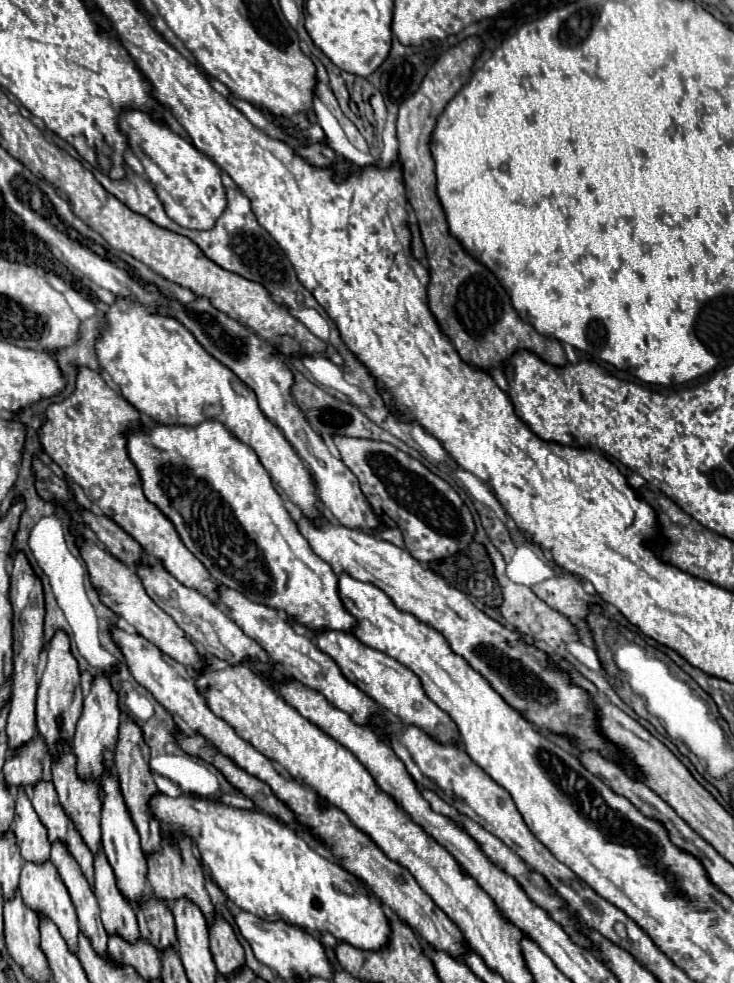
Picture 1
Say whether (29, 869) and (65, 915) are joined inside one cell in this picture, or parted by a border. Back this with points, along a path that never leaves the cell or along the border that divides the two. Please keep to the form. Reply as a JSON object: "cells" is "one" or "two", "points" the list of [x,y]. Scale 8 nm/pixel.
{"cells":"one","points":[[57,916]]}

